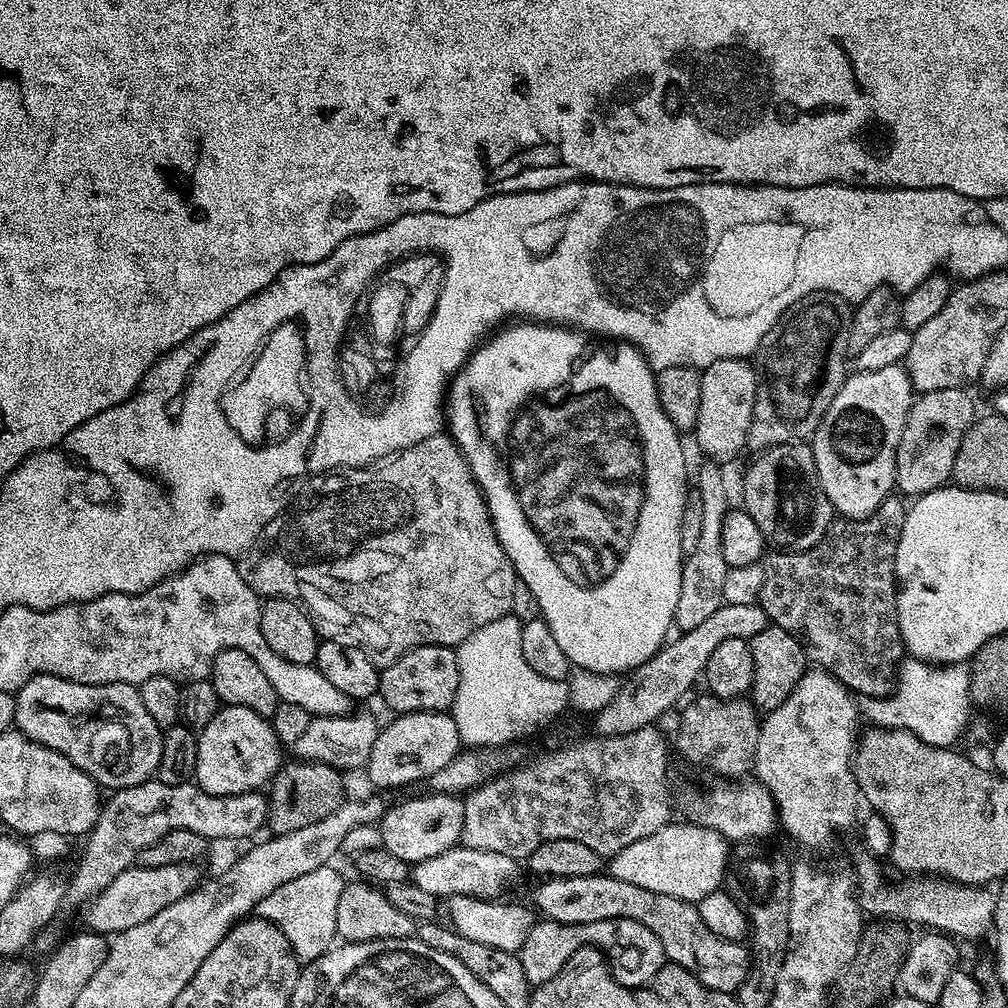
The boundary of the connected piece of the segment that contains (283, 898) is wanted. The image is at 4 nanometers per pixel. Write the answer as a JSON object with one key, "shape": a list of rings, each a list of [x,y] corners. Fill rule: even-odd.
{"shape":[[[335,867],[310,870],[310,874],[302,874],[302,878],[294,878],[294,882],[286,882],[274,890],[274,894],[266,894],[262,902],[258,902],[255,915],[268,920],[286,934],[292,952],[301,962],[317,960],[323,952],[333,947],[336,935],[336,919],[338,918],[338,898],[342,898],[346,880],[335,872]]]}

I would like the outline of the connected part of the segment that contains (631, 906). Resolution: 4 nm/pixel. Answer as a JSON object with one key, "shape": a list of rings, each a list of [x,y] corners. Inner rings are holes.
{"shape":[[[607,874],[598,876],[583,876],[582,878],[544,878],[536,888],[536,904],[534,908],[541,917],[562,922],[563,924],[585,924],[586,922],[602,922],[606,918],[634,918],[634,922],[642,922],[649,930],[658,934],[658,942],[662,942],[664,955],[669,961],[694,974],[702,986],[715,992],[737,993],[742,982],[748,976],[748,969],[752,966],[749,949],[739,940],[718,938],[702,922],[702,914],[695,903],[678,898],[670,898],[670,894],[654,894],[654,890],[642,890],[642,886],[634,886],[634,882],[622,882],[618,878]]]}

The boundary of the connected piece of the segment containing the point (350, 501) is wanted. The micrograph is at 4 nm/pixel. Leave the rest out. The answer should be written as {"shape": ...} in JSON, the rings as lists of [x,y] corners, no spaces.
{"shape":[[[437,434],[426,438],[414,446],[404,448],[381,464],[384,464],[381,468],[348,466],[343,470],[329,471],[321,479],[325,479],[321,484],[314,485],[305,494],[305,500],[297,499],[294,506],[285,507],[283,512],[277,513],[275,520],[268,521],[250,550],[245,551],[238,560],[246,586],[253,588],[257,596],[295,598],[317,621],[325,620],[330,627],[341,632],[337,632],[341,637],[371,650],[371,658],[377,666],[392,664],[405,652],[421,648],[424,644],[440,644],[444,648],[460,645],[466,638],[470,638],[470,634],[474,634],[474,630],[486,626],[486,622],[494,622],[511,613],[514,586],[518,583],[514,566],[496,537],[484,494],[476,485],[470,466],[451,435]]]}

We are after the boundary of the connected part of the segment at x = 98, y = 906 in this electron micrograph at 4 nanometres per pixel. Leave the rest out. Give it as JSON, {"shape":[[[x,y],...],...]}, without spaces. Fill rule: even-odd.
{"shape":[[[196,862],[186,864],[171,864],[170,866],[154,866],[153,868],[141,868],[133,866],[122,870],[106,886],[104,890],[92,897],[86,905],[84,920],[89,929],[101,934],[115,934],[122,930],[130,930],[130,926],[139,926],[140,923],[154,918],[154,914],[159,914],[166,910],[166,906],[178,902],[186,893],[192,891],[201,883],[201,865]]]}

